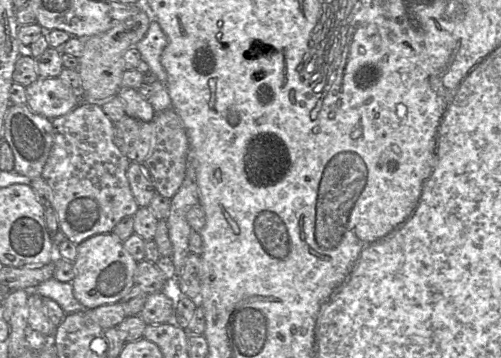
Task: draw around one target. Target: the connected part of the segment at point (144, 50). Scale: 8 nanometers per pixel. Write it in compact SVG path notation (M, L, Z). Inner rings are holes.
M151 21L144 38L134 46L140 51L142 59L150 67L150 71L161 81L167 80L166 71L162 65L162 53L168 44L165 33L156 21Z

